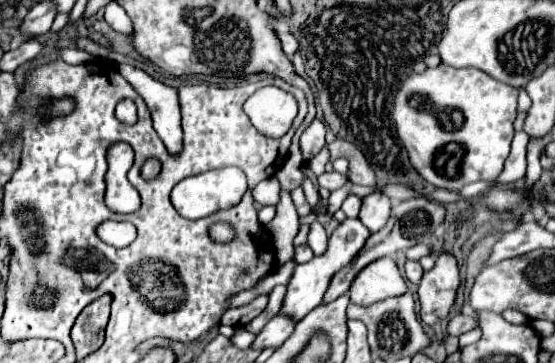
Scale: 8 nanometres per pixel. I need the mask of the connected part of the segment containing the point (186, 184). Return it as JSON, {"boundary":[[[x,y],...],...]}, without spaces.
{"boundary":[[[222,167],[222,169],[212,169],[212,171],[206,171],[206,173],[182,179],[172,189],[172,205],[186,219],[200,219],[200,217],[206,217],[206,215],[210,215],[218,209],[234,207],[246,191],[248,191],[246,175],[238,167],[226,167],[226,169]]]}

